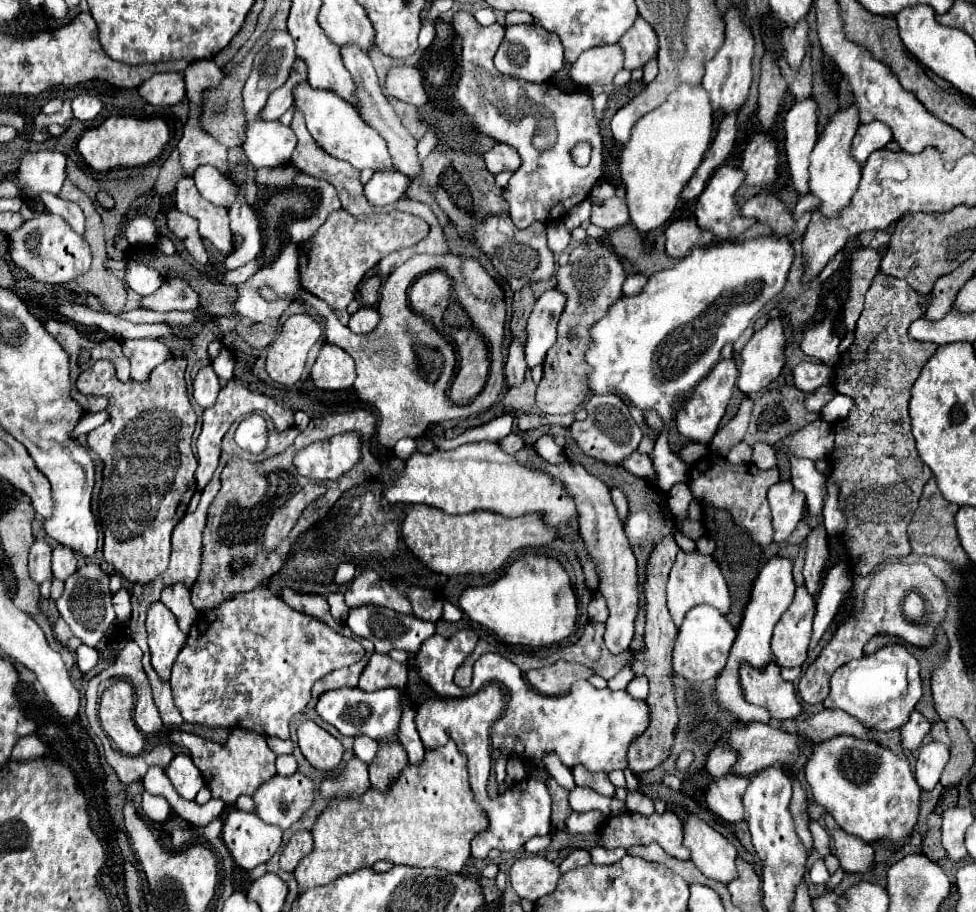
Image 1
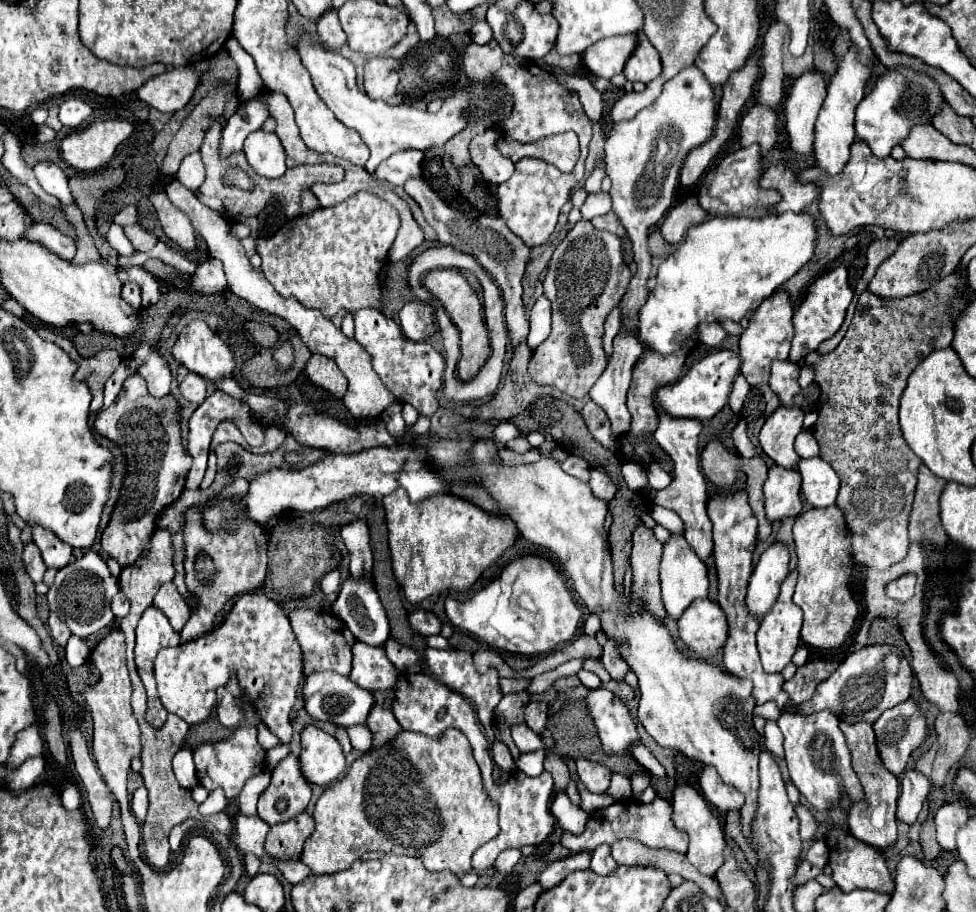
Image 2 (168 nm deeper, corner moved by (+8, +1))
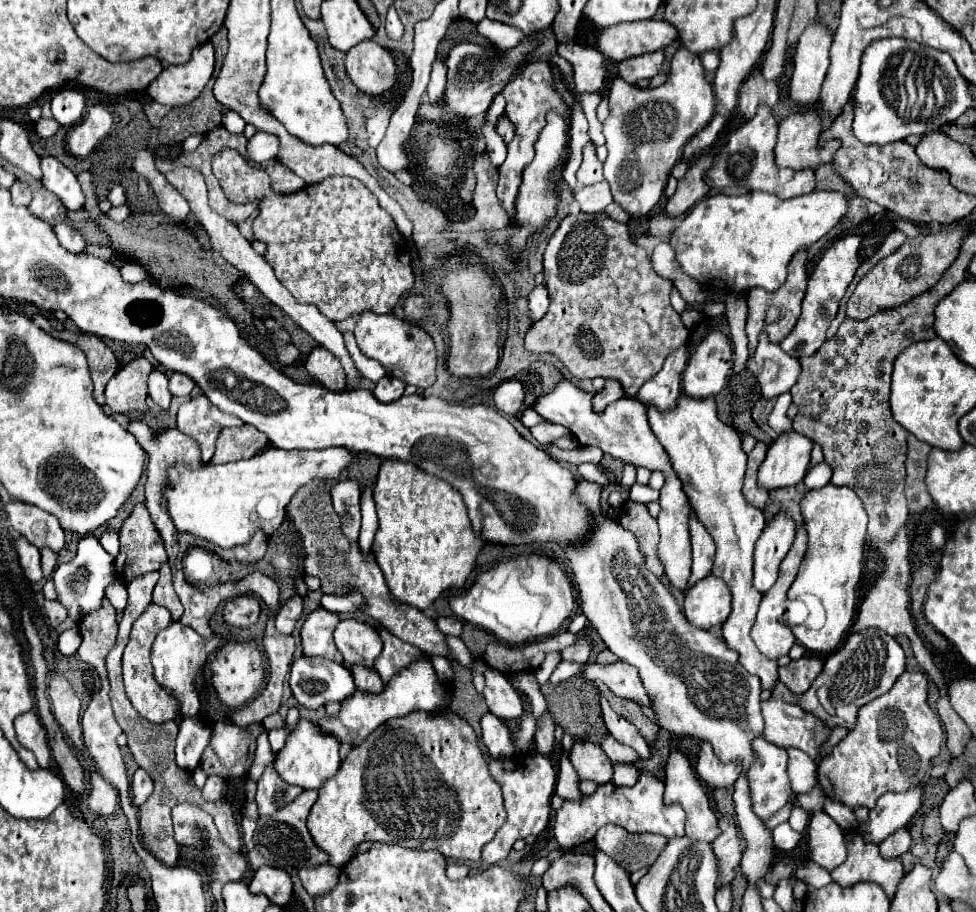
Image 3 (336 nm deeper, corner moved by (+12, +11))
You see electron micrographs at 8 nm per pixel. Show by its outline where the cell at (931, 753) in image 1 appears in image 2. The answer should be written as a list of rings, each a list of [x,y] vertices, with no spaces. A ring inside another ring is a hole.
[[[906,770],[902,776],[902,792],[898,798],[898,820],[904,824],[916,824],[924,800],[930,792],[930,782],[918,770]]]

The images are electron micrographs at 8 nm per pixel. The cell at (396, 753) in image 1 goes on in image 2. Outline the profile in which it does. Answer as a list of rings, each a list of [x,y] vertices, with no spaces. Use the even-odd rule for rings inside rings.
[[[374,704],[368,714],[366,724],[370,726],[374,734],[374,748],[382,746],[382,742],[396,738],[396,734],[402,730],[402,726],[396,722],[392,710],[386,704]]]

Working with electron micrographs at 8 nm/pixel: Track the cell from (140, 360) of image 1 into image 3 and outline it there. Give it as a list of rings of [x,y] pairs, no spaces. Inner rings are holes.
[[[152,370],[150,372],[150,378],[148,378],[148,396],[162,408],[168,408],[170,406],[170,390],[168,390],[168,376],[160,370]]]

